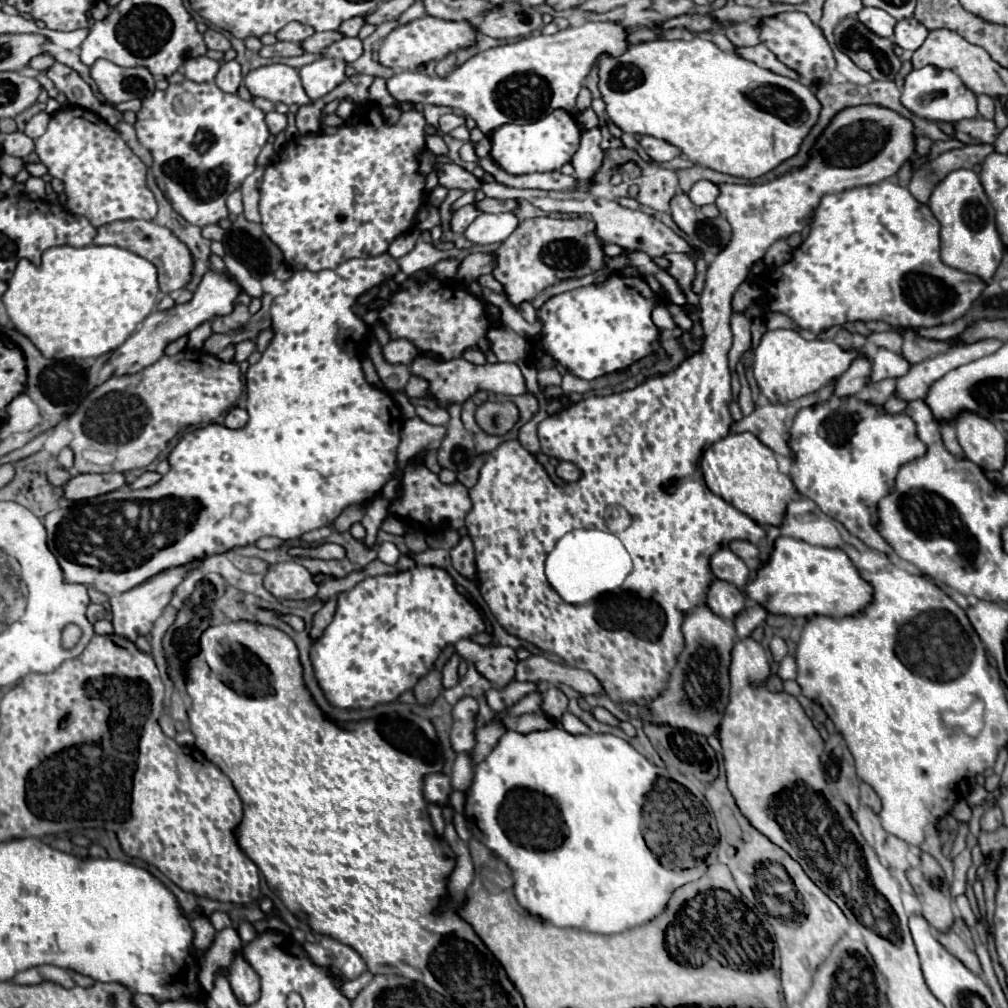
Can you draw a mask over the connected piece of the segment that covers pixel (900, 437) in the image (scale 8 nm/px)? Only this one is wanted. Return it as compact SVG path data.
M832 396L824 404L810 406L810 424L806 422L806 414L800 412L796 416L796 426L792 426L790 430L790 452L794 452L794 456L790 456L792 462L790 478L796 490L804 498L814 500L826 516L844 524L844 528L856 538L860 538L866 546L890 554L892 548L872 526L872 514L876 512L880 498L884 498L894 488L894 478L898 474L898 468L904 462L910 462L926 452L926 444L916 436L916 426L912 418L908 418L906 414L894 414L894 416L886 414L880 406L870 406L866 402L860 402L856 396L848 398Z

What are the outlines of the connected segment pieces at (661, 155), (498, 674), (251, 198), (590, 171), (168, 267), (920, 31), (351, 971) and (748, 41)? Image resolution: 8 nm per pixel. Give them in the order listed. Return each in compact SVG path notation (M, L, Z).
M642 136L640 146L642 146L642 148L646 150L646 154L648 154L654 162L658 162L658 164L660 164L660 162L668 162L668 160L672 160L672 158L676 158L676 156L682 154L680 148L668 144L668 142L660 140L660 138L654 138L654 136Z
M464 638L456 644L456 650L462 658L472 660L482 676L486 676L494 686L504 688L514 680L516 672L516 652L508 646L478 646L472 640Z
M258 166L242 184L242 200L244 200L244 216L250 222L260 222L260 212L258 212L258 200L260 200L260 190L258 182L264 176L264 166Z
M598 126L592 128L592 130L586 130L582 134L578 152L572 156L572 166L576 170L576 178L578 178L578 188L580 190L588 190L590 178L594 176L594 172L602 164L604 152L600 150L600 140L602 140L602 134L600 134Z
M116 220L114 224L98 228L94 244L120 246L150 260L158 268L158 282L164 294L172 294L190 284L190 268L194 268L194 264L190 264L190 252L186 252L186 244L182 244L182 240L176 238L166 226L148 220Z
M914 18L900 20L894 28L894 42L910 52L916 52L924 44L926 36L928 36L928 28L924 24L918 24L918 20Z
M324 936L318 944L306 942L304 950L308 952L308 956L314 964L332 964L346 978L356 978L367 970L366 962L362 960L362 956L358 956L358 952L354 948L334 940L330 936Z
M730 24L724 28L724 34L736 48L758 46L762 42L758 40L758 26L750 26L750 24Z

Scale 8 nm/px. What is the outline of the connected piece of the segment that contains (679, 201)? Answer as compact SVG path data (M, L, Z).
M678 192L672 202L670 202L670 214L674 218L674 222L688 234L688 236L694 236L694 230L696 230L696 222L698 222L698 216L692 208L692 202L686 194Z

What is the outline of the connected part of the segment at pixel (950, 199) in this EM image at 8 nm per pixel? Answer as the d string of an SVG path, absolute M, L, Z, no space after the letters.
M972 170L950 172L932 192L928 202L932 214L940 222L940 256L946 266L976 274L990 282L1004 254L1004 244L994 224L994 208L986 198L980 178Z

